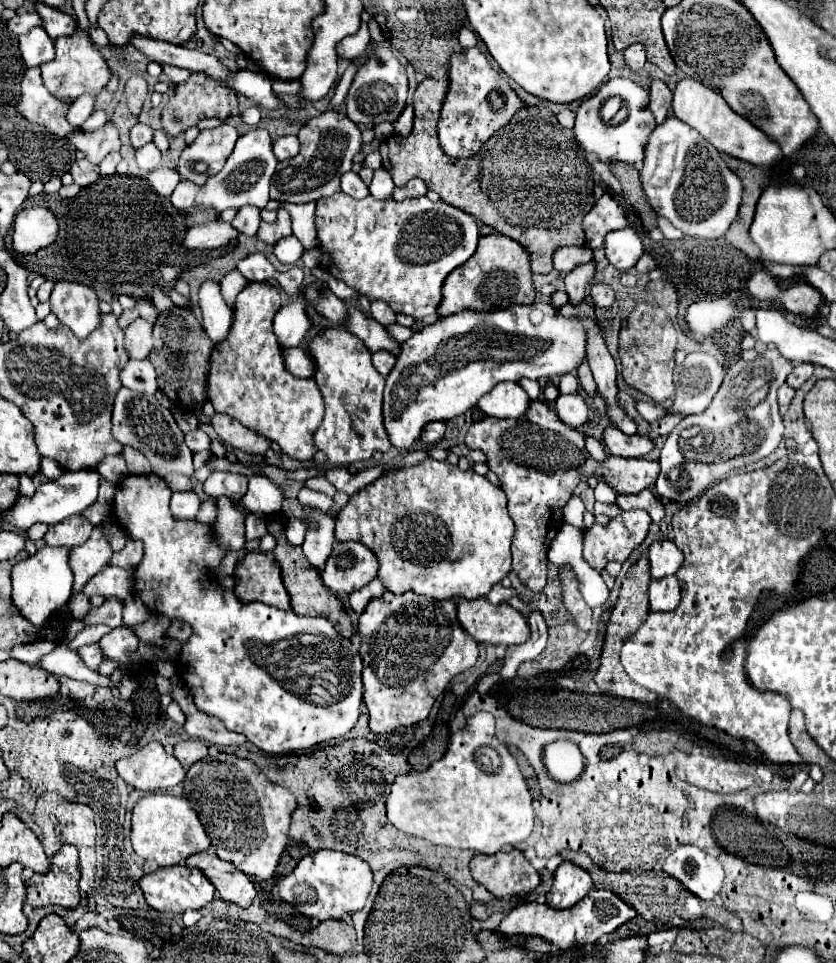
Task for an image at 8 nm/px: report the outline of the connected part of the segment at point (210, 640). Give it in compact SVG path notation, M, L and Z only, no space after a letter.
M128 475L128 477L124 477L118 483L116 497L114 497L114 515L116 515L118 523L126 529L126 533L130 537L140 539L144 543L144 557L142 557L140 565L134 571L134 579L136 579L134 589L136 589L138 597L144 601L146 607L152 609L153 599L155 610L158 613L162 613L162 615L166 615L170 619L174 619L174 615L176 615L176 619L186 621L186 623L192 625L190 641L184 643L182 653L180 653L180 657L176 661L176 669L178 669L180 677L186 681L188 689L194 693L196 707L202 709L208 715L218 717L226 725L228 731L244 735L258 749L262 749L264 753L272 753L272 755L292 753L294 749L308 749L308 747L312 747L316 743L346 735L356 725L358 715L360 715L360 705L362 705L362 679L360 679L362 659L360 659L360 655L358 653L356 655L350 653L350 649L344 643L344 639L338 639L338 633L336 633L336 627L332 625L332 621L328 621L324 617L300 617L292 609L282 611L282 609L276 609L272 605L264 605L260 601L252 601L252 603L238 601L238 597L232 593L232 589L235 586L234 577L227 576L220 570L220 559L224 557L224 551L220 551L218 545L208 537L210 525L202 525L198 521L178 521L178 519L174 519L172 513L170 513L168 501L170 501L170 487L158 475Z

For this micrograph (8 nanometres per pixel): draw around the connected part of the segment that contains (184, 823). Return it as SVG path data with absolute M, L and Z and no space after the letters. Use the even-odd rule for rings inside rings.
M150 793L134 805L130 837L136 855L148 861L156 861L160 867L178 865L186 857L210 847L208 835L204 833L204 827L198 821L194 809L184 797L174 797L170 793Z

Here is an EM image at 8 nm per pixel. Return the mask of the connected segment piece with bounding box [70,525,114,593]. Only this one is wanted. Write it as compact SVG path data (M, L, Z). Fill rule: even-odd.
M102 525L94 526L90 539L70 551L70 567L74 571L74 593L80 591L86 581L96 575L112 559L112 547Z

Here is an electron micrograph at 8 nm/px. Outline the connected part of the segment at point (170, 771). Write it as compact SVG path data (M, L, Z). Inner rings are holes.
M158 741L116 763L118 775L140 791L168 791L184 779L184 769L174 755L168 755Z

